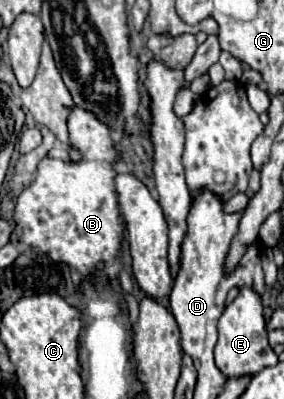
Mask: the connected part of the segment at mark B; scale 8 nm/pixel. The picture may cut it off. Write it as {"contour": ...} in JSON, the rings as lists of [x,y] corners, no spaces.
{"contour":[[[73,108],[69,114],[69,138],[83,160],[79,164],[65,164],[63,160],[46,156],[39,162],[33,184],[17,198],[17,236],[23,244],[49,254],[55,262],[75,266],[81,274],[95,270],[95,264],[103,260],[103,274],[113,280],[111,286],[115,290],[121,290],[117,282],[117,254],[121,252],[119,232],[123,232],[123,220],[117,206],[117,172],[113,168],[117,150],[109,138],[109,128],[83,108]]]}

